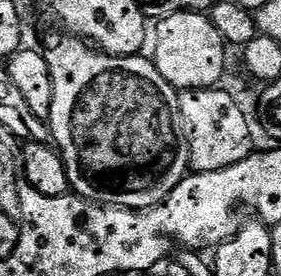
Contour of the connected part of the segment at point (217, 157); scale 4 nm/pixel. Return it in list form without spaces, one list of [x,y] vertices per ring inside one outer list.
[[[221,90],[180,92],[179,131],[193,171],[227,169],[227,165],[243,161],[254,150],[253,135],[249,132],[249,119],[245,116],[244,109],[227,92]]]

